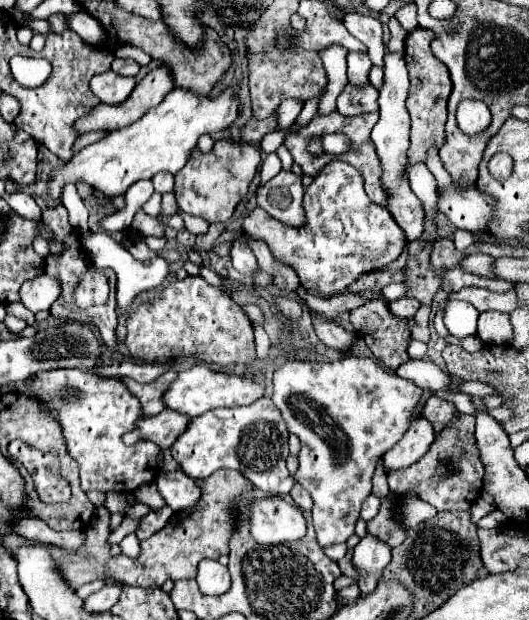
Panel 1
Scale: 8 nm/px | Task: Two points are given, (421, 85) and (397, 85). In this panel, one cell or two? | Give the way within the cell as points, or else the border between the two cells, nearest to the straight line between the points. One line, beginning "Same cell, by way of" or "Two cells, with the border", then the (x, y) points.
Two cells, with the border (403, 53), (411, 83), (407, 98), (407, 110), (411, 119), (408, 165)

